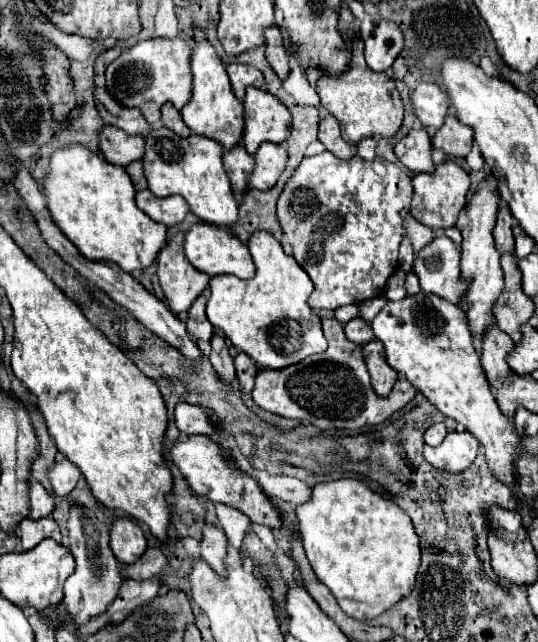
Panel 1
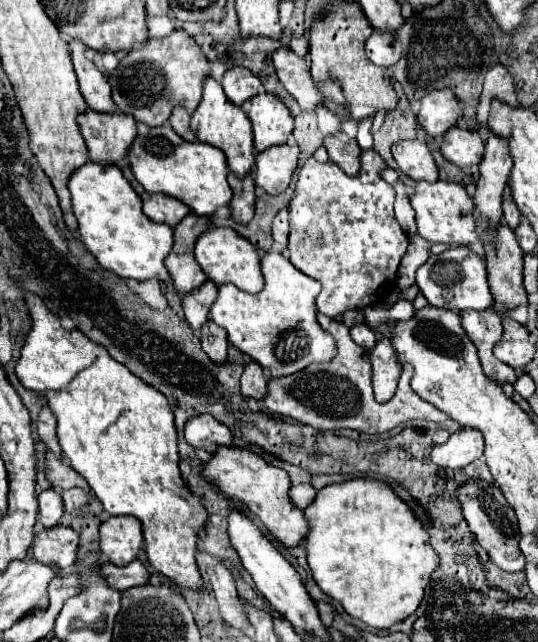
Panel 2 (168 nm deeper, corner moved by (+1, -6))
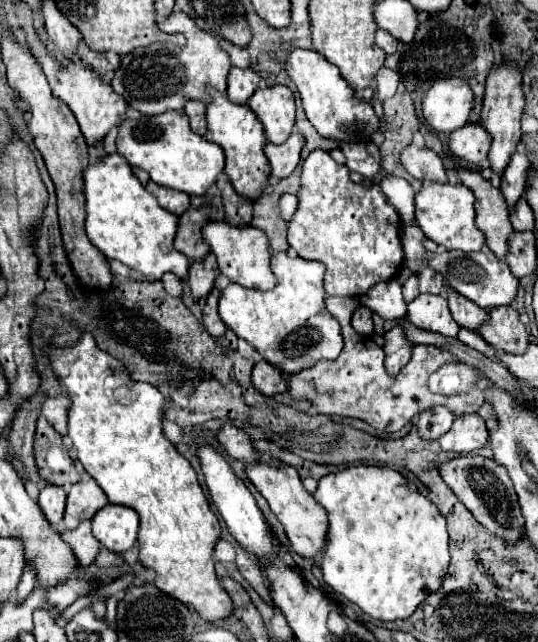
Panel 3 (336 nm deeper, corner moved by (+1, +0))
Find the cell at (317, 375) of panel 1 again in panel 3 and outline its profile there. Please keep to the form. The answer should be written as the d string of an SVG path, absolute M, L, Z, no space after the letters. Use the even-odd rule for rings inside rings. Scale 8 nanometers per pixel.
M327 297L325 299L329 313L341 323L343 331L343 351L333 361L321 361L315 363L311 369L305 369L289 379L289 393L299 399L309 399L313 407L317 407L319 413L325 415L341 415L341 417L355 417L363 419L365 423L373 425L381 433L395 433L407 423L413 421L413 417L423 411L425 407L433 405L447 405L453 407L455 415L463 413L475 413L485 403L485 391L493 387L491 379L487 375L479 375L475 385L469 389L469 393L459 395L433 395L427 387L427 379L431 373L435 373L443 363L459 361L455 355L451 355L447 349L435 347L435 345L415 345L411 361L395 375L391 377L383 367L383 349L373 343L371 337L359 335L351 327L351 315L359 301L355 297Z

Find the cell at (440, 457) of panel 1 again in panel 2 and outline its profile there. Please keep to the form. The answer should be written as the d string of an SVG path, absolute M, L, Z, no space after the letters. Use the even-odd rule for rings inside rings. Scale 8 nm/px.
M461 429L449 437L447 443L435 445L431 461L439 467L461 469L483 455L483 437L475 429Z

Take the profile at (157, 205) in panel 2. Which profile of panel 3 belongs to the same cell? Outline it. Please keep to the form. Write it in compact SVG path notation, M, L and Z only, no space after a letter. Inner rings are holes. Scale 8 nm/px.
M153 181L147 183L147 191L151 195L155 195L155 199L159 201L159 205L175 215L181 215L183 211L189 209L189 195L183 193L183 191L175 191L175 189L169 189L169 187L161 187Z

